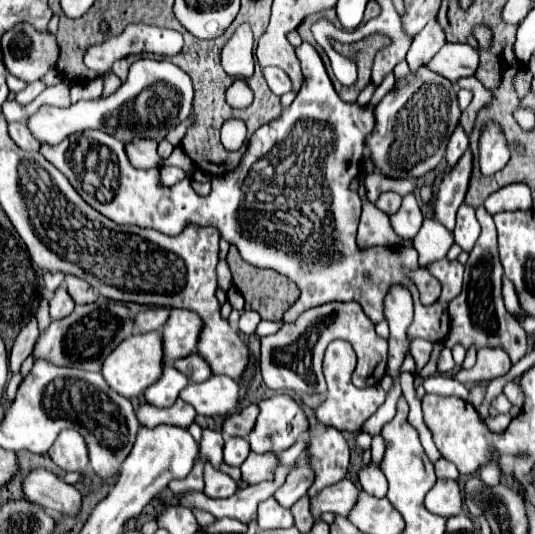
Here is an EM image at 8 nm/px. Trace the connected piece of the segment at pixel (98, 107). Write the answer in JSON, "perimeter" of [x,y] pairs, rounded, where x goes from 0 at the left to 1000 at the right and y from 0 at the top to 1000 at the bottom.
{"perimeter":[[[264,109],[249,116],[241,127],[237,154],[204,184],[185,187],[151,187],[133,195],[129,202],[77,199],[62,217],[50,221],[50,240],[58,251],[80,270],[107,270],[121,262],[140,243],[193,243],[211,251],[226,266],[241,266],[249,258],[290,258],[293,266],[308,258],[308,251],[327,236],[327,228],[342,228],[353,221],[361,187],[357,146],[320,116]]]}

